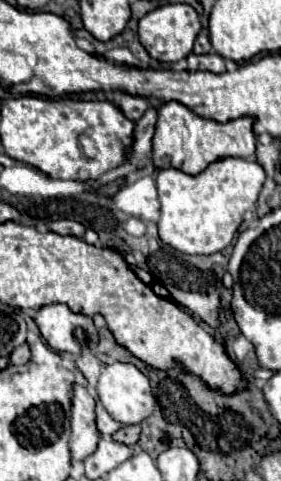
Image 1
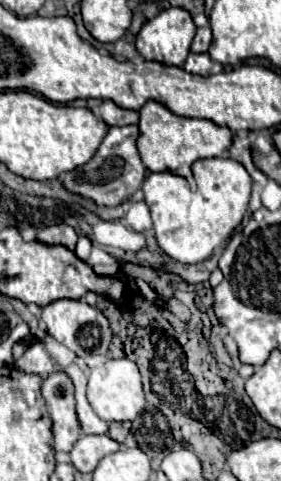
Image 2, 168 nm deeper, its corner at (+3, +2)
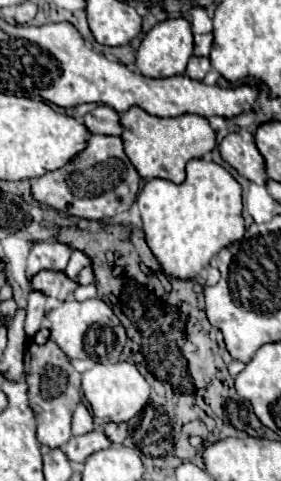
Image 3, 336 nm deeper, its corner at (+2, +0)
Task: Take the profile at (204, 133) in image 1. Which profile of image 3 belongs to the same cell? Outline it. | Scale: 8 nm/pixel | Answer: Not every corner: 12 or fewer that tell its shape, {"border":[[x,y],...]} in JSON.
{"border":[[122,113],[142,179],[186,179],[216,147],[206,117]]}

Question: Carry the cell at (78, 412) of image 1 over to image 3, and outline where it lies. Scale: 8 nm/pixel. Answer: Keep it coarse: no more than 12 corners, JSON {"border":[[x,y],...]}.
{"border":[[48,339],[26,347],[38,441],[64,449],[82,375]]}

